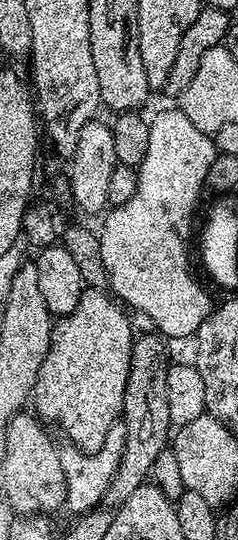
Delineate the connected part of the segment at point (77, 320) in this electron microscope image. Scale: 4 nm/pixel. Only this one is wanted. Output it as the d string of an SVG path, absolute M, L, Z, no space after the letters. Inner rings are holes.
M86 289L74 313L55 320L48 352L38 369L35 414L45 424L61 427L64 439L80 451L101 449L106 433L121 418L134 340L127 314L111 294Z

